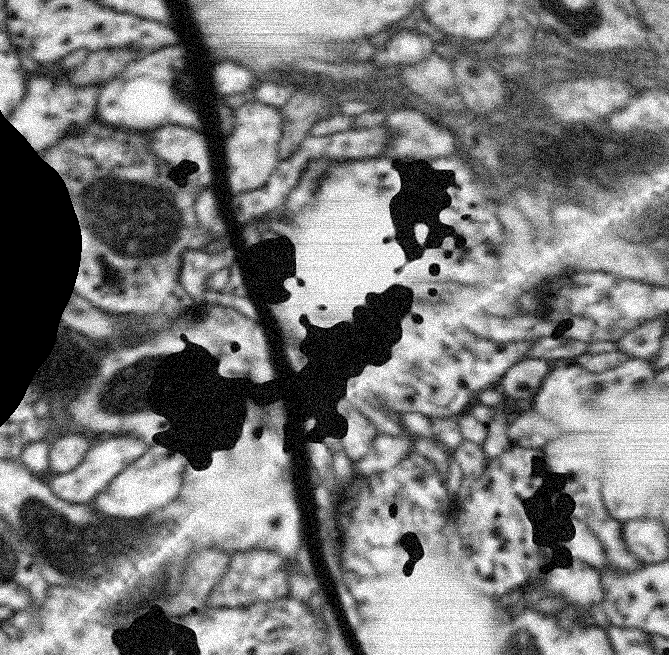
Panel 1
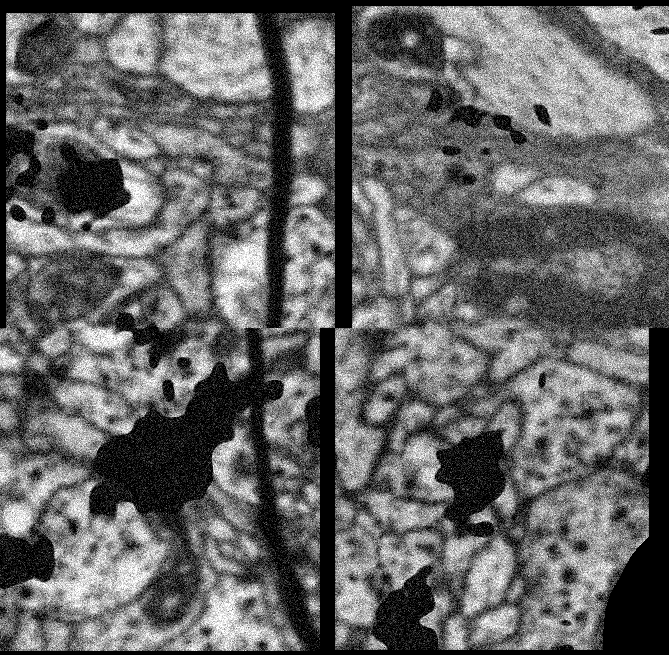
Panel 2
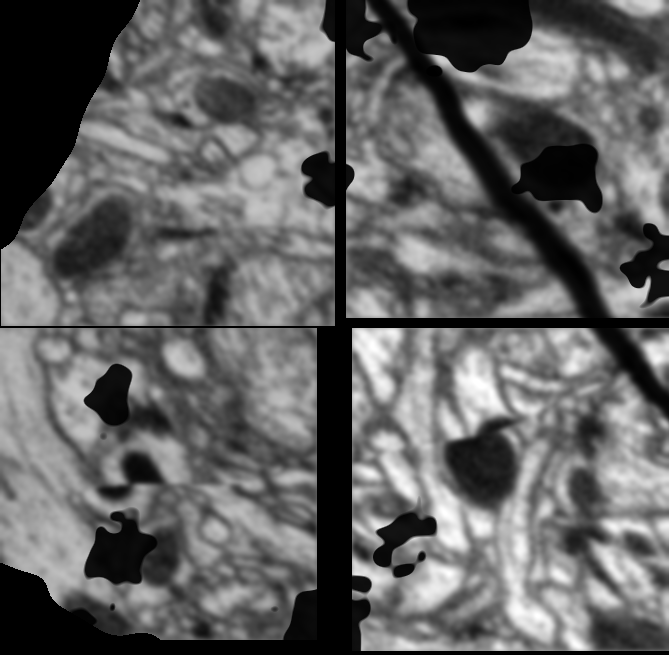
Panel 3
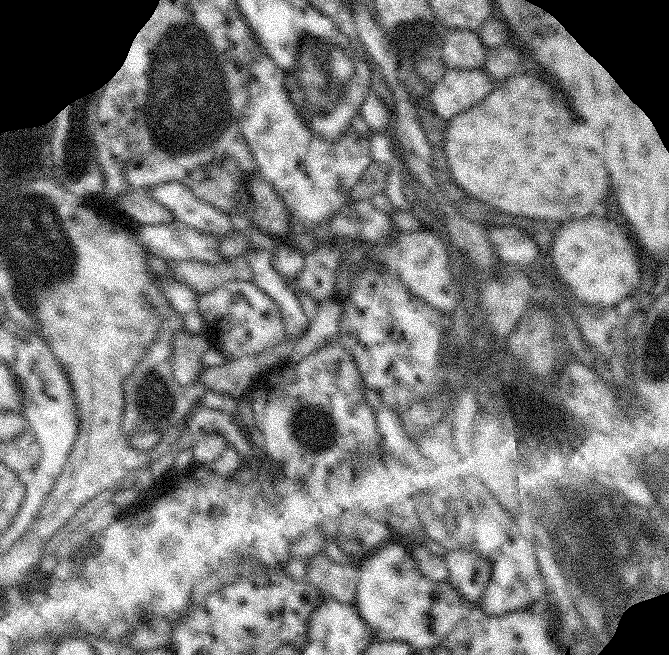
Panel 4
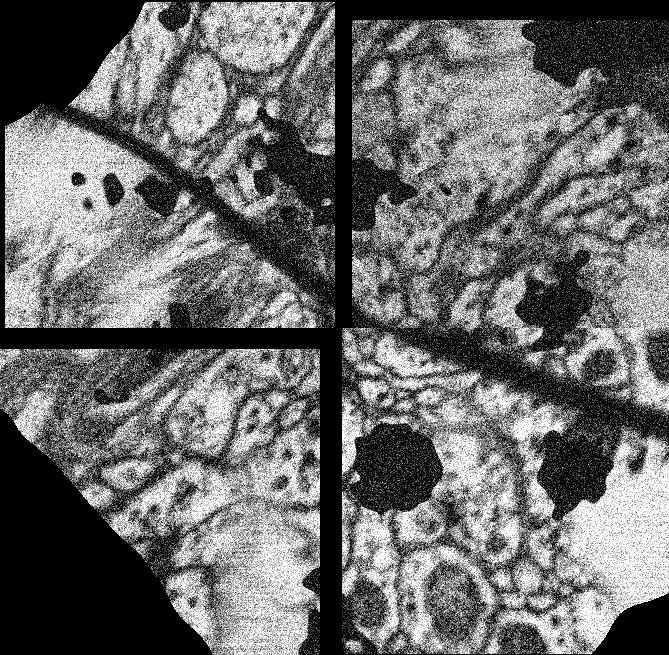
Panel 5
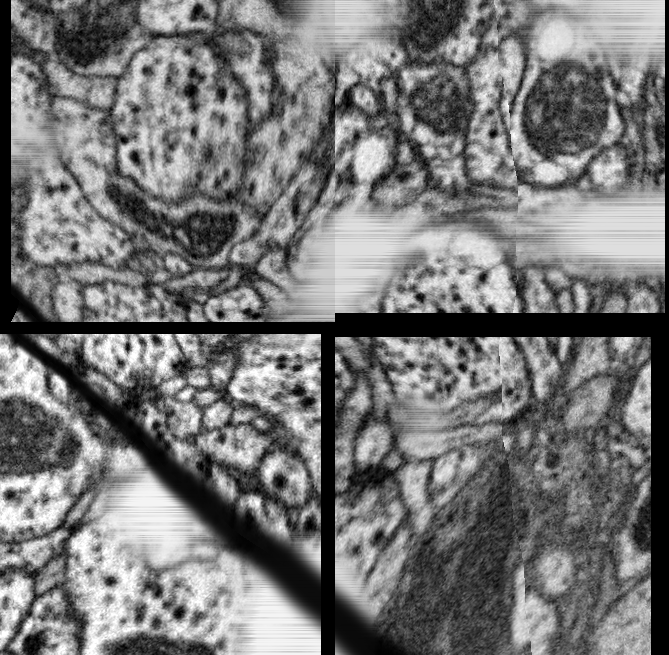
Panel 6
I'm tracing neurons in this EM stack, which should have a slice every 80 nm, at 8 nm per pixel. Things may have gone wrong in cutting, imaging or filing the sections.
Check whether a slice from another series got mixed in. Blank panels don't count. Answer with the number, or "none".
3

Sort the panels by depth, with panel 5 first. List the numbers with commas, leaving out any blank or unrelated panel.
5, 4, 1, 6, 2

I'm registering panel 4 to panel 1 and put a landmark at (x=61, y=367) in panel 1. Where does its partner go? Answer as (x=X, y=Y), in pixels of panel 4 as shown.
(x=17, y=143)

